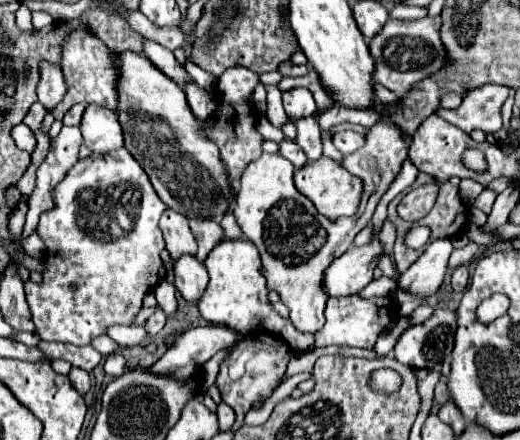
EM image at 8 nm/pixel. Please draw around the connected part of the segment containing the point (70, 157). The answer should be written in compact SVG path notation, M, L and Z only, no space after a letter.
M62 127L56 141L50 145L50 151L44 159L44 163L36 171L36 187L28 199L28 215L22 237L36 231L38 217L42 211L50 209L54 203L50 203L50 193L54 187L62 181L62 177L68 173L70 165L78 161L78 149L82 145L82 135L78 127Z

